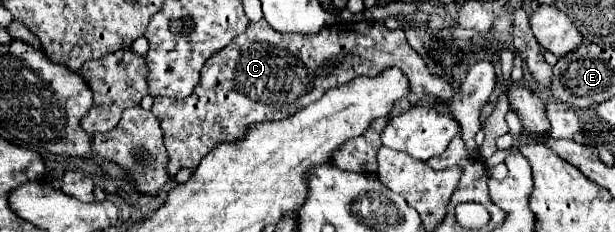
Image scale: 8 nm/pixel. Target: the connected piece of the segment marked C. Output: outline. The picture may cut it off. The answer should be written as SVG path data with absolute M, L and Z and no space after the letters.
M265 19L249 21L249 27L241 35L237 35L227 47L223 47L221 51L213 53L207 59L207 63L201 69L201 81L189 97L185 97L185 99L155 97L153 113L161 121L165 147L169 153L169 171L171 171L171 175L177 175L177 171L181 167L195 169L197 163L203 159L203 155L209 153L217 143L223 143L223 141L231 143L231 141L241 139L247 125L261 123L261 121L285 119L285 117L301 111L305 105L319 101L325 95L325 91L329 91L331 87L343 85L349 79L359 77L359 75L373 77L373 75L381 73L385 67L393 67L393 65L397 65L409 77L409 83L411 83L409 99L401 99L401 103L397 103L397 107L393 109L391 115L387 115L385 119L377 119L377 123L369 125L365 135L359 135L359 139L351 139L351 143L345 143L345 147L341 147L341 151L335 155L333 163L343 171L375 173L377 171L375 155L377 155L377 149L381 147L379 135L381 135L385 123L391 117L399 115L401 111L409 109L413 103L421 101L425 97L425 93L435 95L439 99L453 99L453 95L457 95L457 89L451 87L445 79L429 73L421 55L409 45L403 29L387 29L383 21L369 21L369 19L339 21L335 25L323 27L321 33L313 35L313 39L305 39L305 35L281 35L281 33L273 31L269 27L269 23L265 23Z

